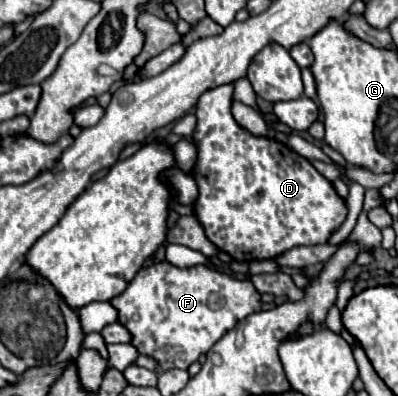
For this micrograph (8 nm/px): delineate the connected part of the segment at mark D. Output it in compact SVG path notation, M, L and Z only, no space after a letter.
M220 85L220 89L210 89L208 93L204 93L196 105L196 129L192 133L192 141L198 149L198 157L196 157L196 165L194 165L194 171L192 171L192 177L198 185L198 199L194 201L194 215L196 219L200 221L200 225L204 227L204 233L208 237L208 241L212 241L220 251L228 253L234 261L242 261L242 263L250 263L250 261L260 261L260 259L276 259L278 255L286 253L288 249L292 247L298 247L298 245L316 245L316 243L328 243L330 235L344 223L346 215L348 215L348 209L346 209L346 203L344 199L332 189L332 183L322 177L314 165L304 159L302 155L294 153L286 143L280 143L276 139L270 139L270 137L258 137L258 135L252 135L250 131L246 131L244 127L240 127L232 113L230 113L230 101L232 101L232 85Z

